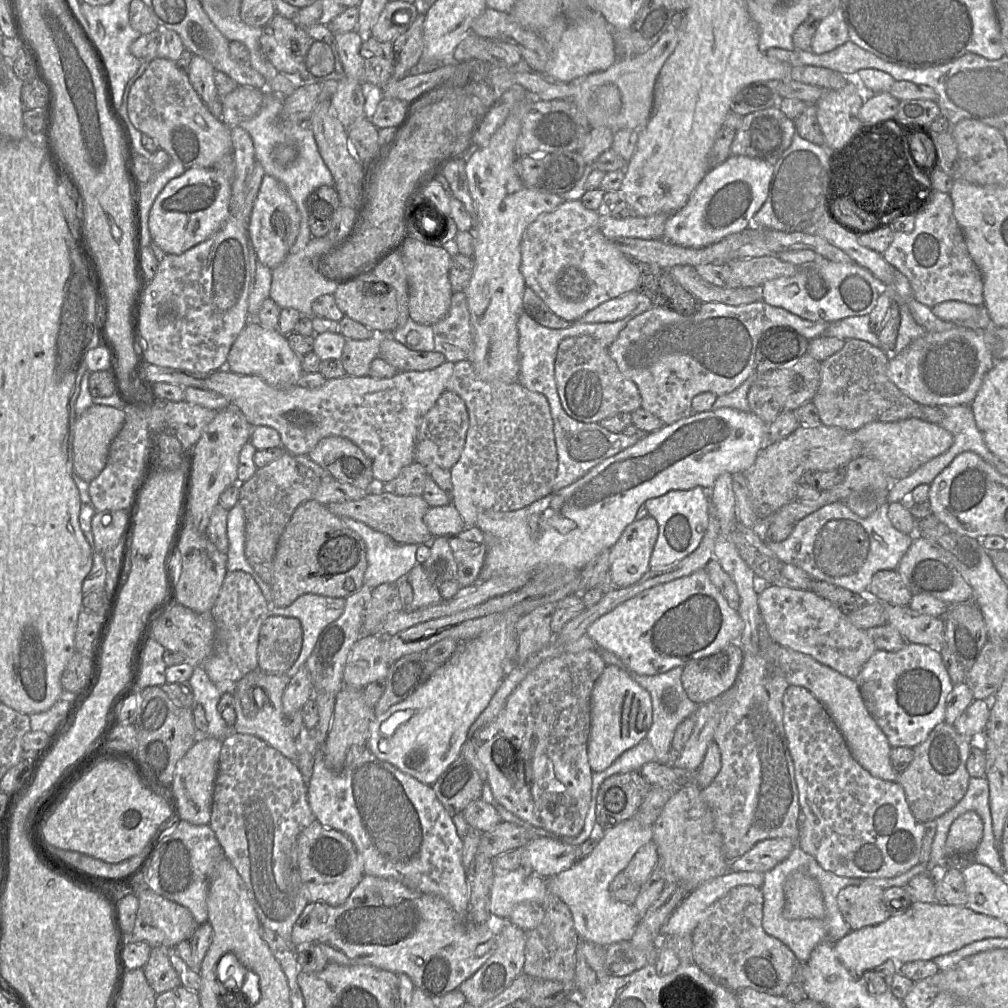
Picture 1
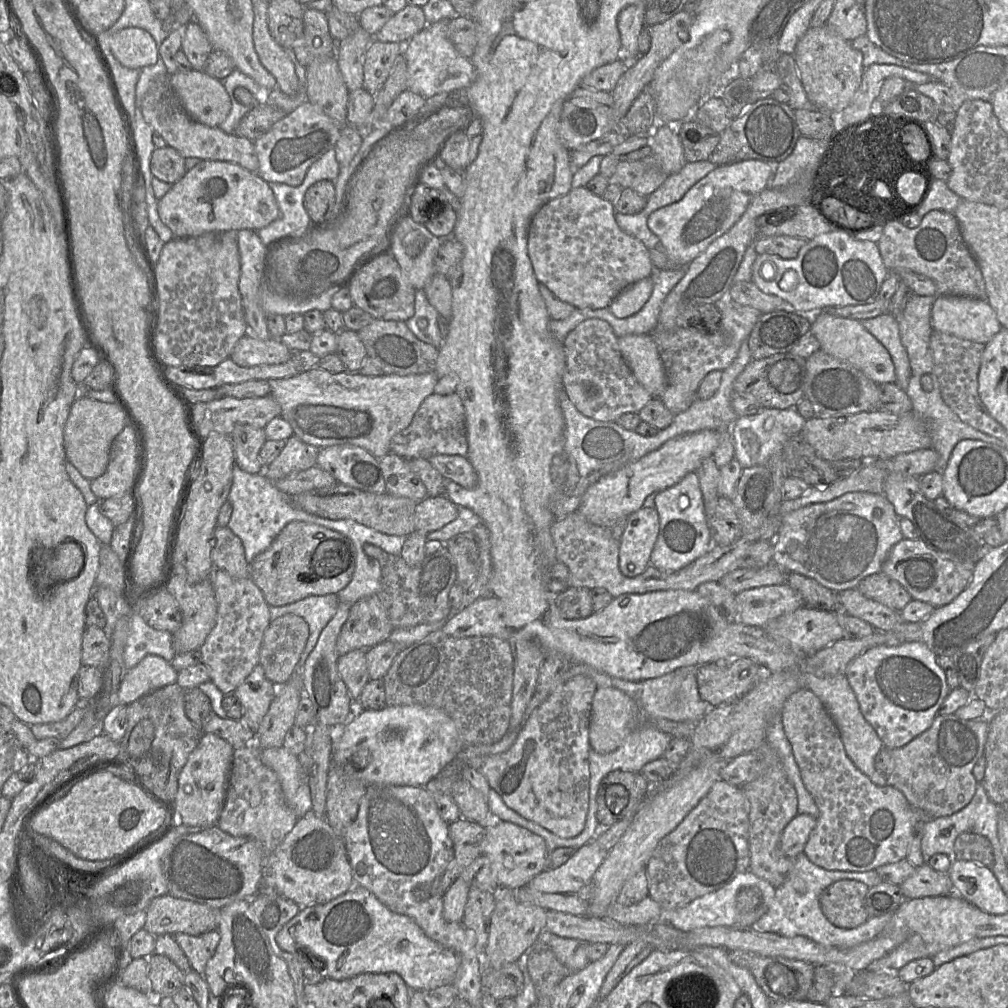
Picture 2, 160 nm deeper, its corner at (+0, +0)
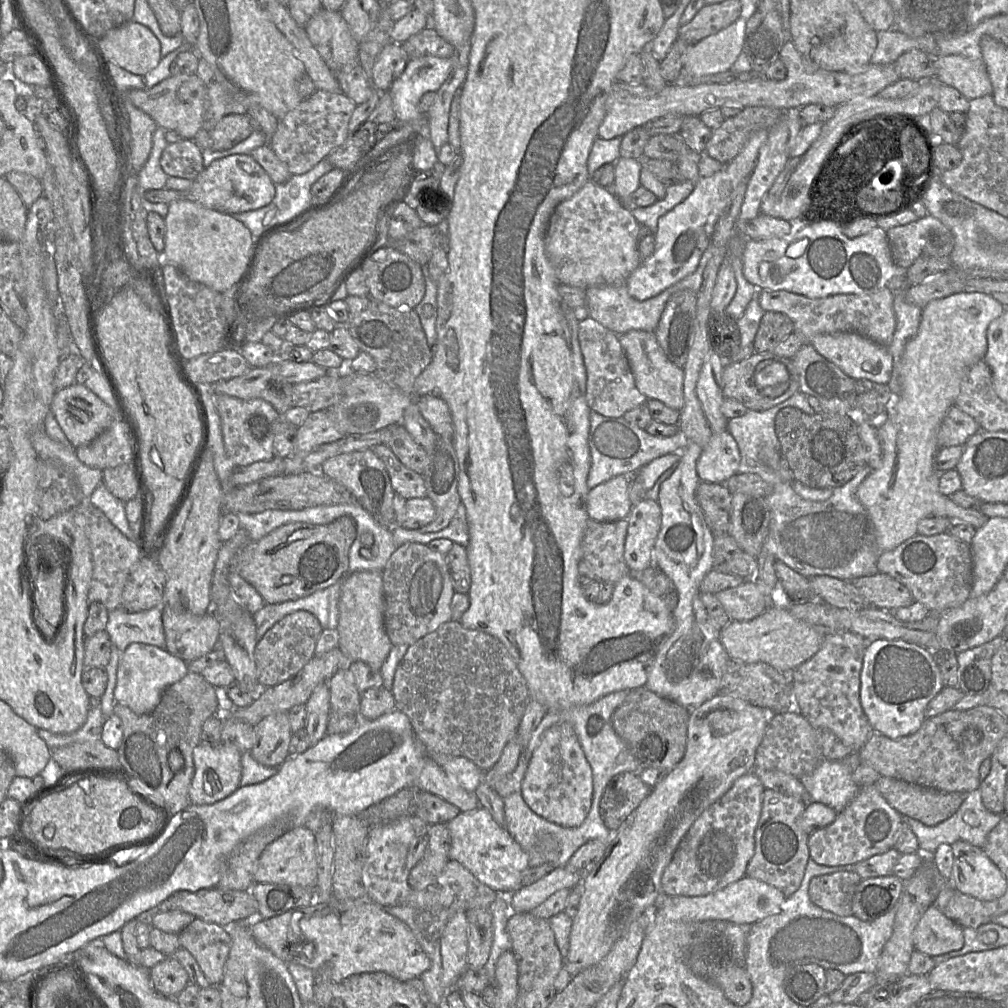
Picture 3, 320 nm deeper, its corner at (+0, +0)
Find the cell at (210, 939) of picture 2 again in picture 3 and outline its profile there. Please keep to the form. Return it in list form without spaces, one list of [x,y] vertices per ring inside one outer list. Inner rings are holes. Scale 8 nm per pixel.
[[[195,918],[188,926],[178,933],[180,947],[188,950],[199,964],[203,974],[211,985],[219,985],[223,979],[224,965],[229,956],[232,939],[230,929],[216,923]]]

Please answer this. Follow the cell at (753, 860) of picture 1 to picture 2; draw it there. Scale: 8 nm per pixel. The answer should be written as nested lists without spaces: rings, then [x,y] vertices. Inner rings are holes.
[[[797,814],[785,827],[780,838],[782,852],[791,858],[804,853],[805,844],[816,826],[816,818],[808,814]]]

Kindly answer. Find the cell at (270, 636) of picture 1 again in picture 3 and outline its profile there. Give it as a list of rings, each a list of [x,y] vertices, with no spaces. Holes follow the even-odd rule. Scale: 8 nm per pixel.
[[[304,610],[288,614],[274,624],[258,641],[254,652],[260,688],[275,686],[299,672],[315,656],[315,646],[322,631],[323,629],[318,619],[310,612]]]

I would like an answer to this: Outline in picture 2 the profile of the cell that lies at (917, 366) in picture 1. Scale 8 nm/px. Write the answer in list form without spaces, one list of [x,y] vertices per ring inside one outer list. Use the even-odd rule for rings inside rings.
[[[824,312],[811,323],[810,332],[819,341],[820,350],[851,364],[876,384],[895,382],[895,368],[889,352],[865,329],[861,321],[846,319]]]

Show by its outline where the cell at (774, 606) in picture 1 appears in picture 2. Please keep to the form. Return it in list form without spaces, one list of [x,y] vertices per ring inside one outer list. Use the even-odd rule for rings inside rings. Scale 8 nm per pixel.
[[[786,583],[744,590],[736,594],[736,604],[738,621],[761,628],[770,620],[805,605]]]

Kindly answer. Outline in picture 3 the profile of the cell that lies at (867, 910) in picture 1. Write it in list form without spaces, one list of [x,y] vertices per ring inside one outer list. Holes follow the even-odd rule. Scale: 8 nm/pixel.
[[[855,872],[819,875],[810,881],[809,897],[818,907],[838,916],[852,915],[852,899],[862,879]]]

